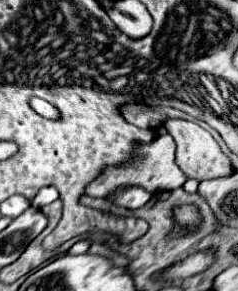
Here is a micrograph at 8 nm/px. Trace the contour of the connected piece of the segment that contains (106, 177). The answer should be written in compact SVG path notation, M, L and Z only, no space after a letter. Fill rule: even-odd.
M164 134L164 136L158 136L154 142L150 144L136 144L134 149L133 160L123 163L118 166L112 166L106 168L98 178L96 182L90 182L88 188L86 188L86 194L94 198L105 198L114 194L116 190L128 186L144 186L144 190L152 192L152 194L158 194L158 192L166 192L166 190L174 190L174 188L180 188L184 182L186 182L186 176L184 172L176 166L174 162L174 150L176 150L176 144L174 144L174 138L170 134ZM156 176L160 176L160 184L156 184Z

